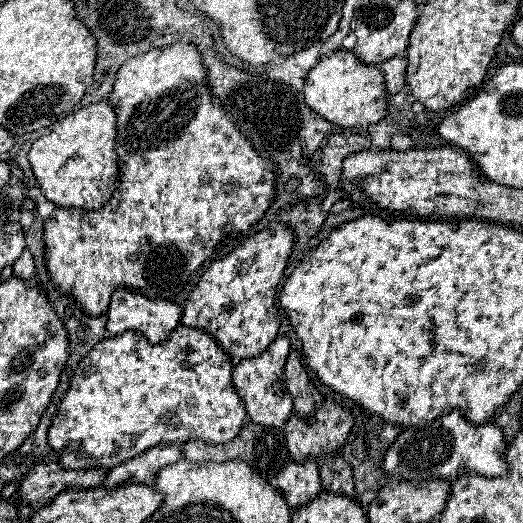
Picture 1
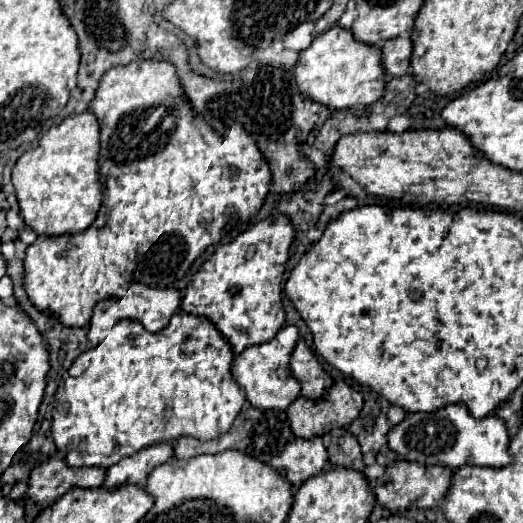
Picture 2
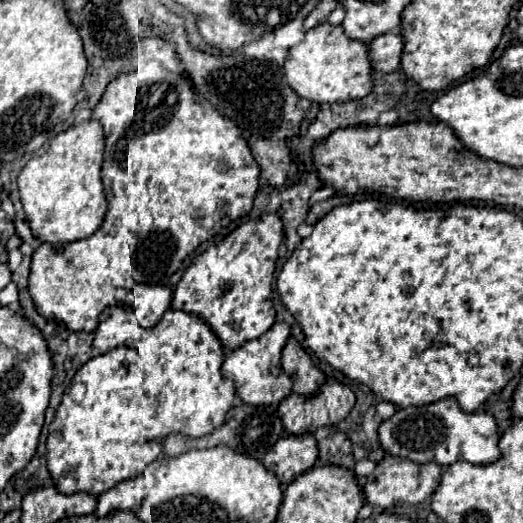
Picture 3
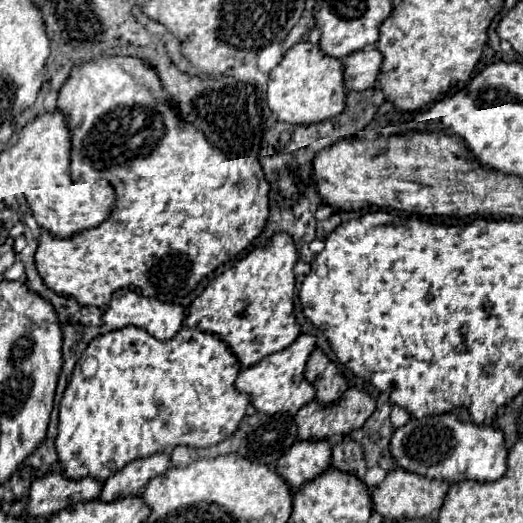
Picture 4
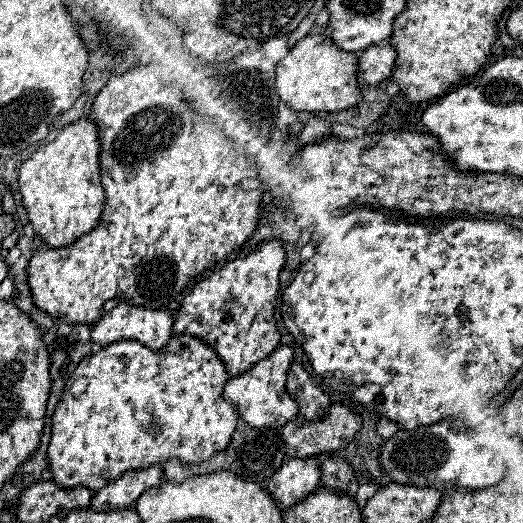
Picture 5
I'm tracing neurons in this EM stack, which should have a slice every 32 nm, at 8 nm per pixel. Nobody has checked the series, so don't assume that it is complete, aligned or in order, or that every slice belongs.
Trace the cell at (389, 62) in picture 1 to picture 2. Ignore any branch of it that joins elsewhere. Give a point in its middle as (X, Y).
(398, 53)

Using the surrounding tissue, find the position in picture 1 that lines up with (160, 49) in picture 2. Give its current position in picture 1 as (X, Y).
(181, 35)

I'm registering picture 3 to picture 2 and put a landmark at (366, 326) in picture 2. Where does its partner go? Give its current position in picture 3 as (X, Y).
(358, 321)

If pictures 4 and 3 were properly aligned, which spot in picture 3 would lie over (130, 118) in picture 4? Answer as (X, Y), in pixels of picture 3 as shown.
(147, 96)

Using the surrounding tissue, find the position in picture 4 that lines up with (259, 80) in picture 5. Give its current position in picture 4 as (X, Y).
(250, 93)

